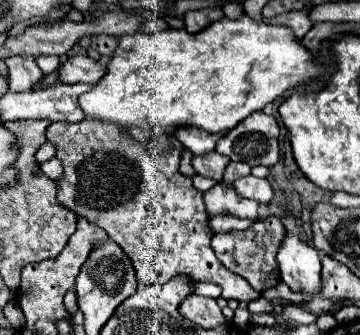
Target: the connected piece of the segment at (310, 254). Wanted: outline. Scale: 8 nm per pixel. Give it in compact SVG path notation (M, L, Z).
M286 232L280 252L276 254L280 266L280 278L290 286L290 290L312 296L320 290L320 252L308 242L300 240L296 234Z

